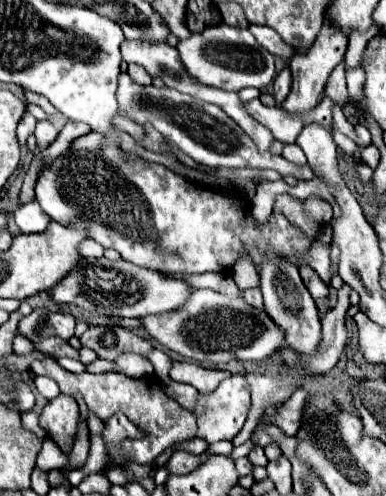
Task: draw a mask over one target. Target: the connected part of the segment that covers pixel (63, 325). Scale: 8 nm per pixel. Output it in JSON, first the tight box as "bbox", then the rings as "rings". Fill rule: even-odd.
{"bbox":[17,309,75,343],"rings":[[[35,309],[31,315],[27,315],[19,321],[17,331],[33,343],[41,341],[45,335],[47,337],[57,335],[57,337],[63,337],[65,341],[69,341],[75,331],[75,319],[65,313],[51,313],[47,309]]]}

